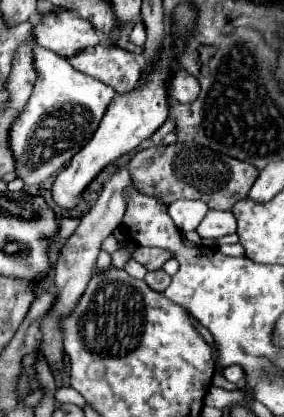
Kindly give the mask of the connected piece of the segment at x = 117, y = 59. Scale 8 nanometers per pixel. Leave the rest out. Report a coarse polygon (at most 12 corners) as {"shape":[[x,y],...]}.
{"shape":[[96,45],[68,57],[76,71],[132,91],[140,61],[120,47]]}

